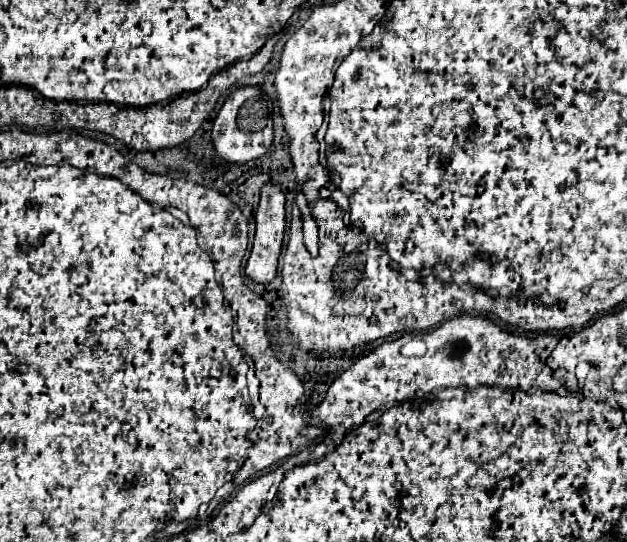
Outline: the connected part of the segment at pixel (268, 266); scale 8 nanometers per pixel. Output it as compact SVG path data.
M263 186L255 222L257 222L257 232L255 232L255 240L253 240L253 248L251 248L251 256L247 260L245 272L255 284L269 284L275 278L277 258L281 254L281 244L285 234L285 196L277 186Z

